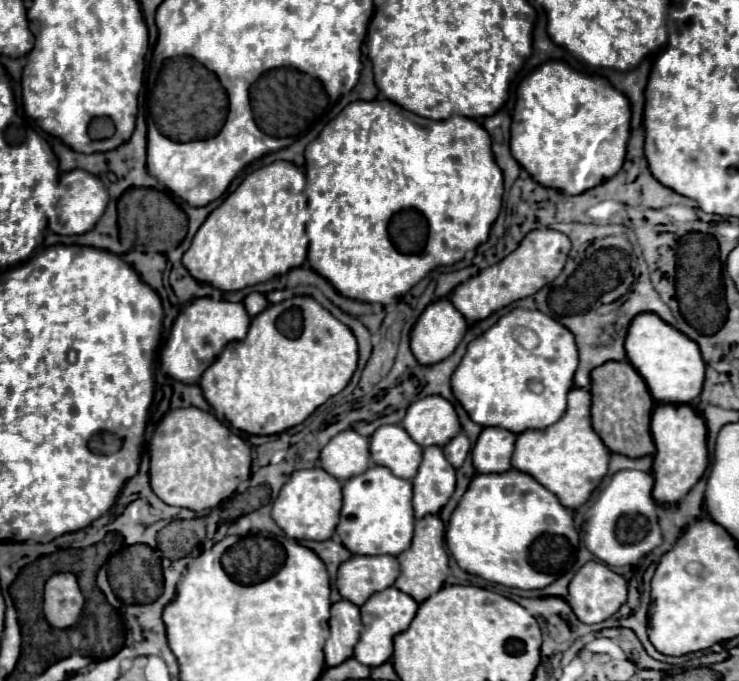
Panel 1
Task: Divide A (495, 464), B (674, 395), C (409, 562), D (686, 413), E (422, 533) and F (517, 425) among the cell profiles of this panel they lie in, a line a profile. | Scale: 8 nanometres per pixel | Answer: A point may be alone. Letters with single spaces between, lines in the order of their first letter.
A
B
C E
D
F

